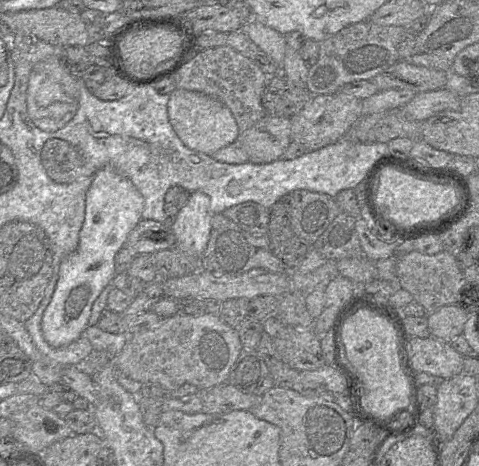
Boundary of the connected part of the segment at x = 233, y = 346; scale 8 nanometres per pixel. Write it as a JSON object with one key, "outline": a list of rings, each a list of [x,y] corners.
{"outline":[[[175,314],[153,328],[130,335],[122,351],[112,356],[112,365],[126,377],[140,383],[154,383],[166,391],[192,384],[209,389],[226,383],[230,369],[242,350],[236,329],[226,325],[219,316]]]}

